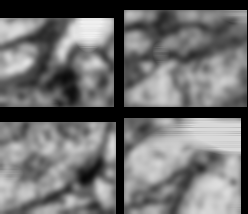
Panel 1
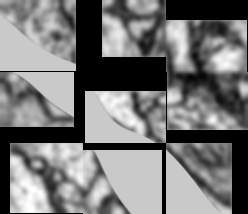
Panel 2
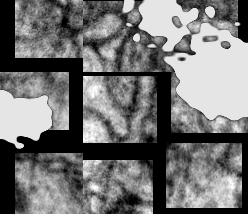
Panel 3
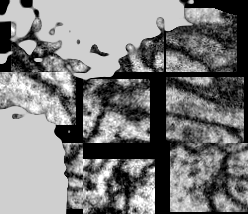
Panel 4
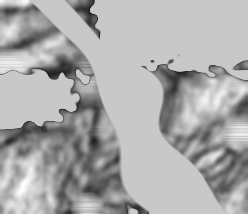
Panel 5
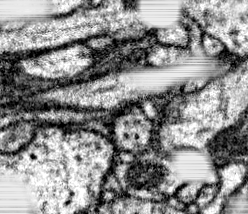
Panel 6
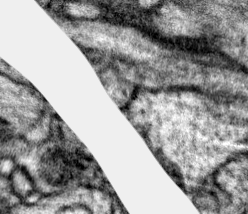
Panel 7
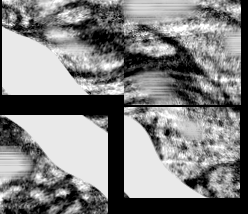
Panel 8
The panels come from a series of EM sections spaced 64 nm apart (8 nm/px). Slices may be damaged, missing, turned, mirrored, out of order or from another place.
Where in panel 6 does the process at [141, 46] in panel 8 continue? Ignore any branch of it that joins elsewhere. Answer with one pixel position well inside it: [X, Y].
[66, 64]

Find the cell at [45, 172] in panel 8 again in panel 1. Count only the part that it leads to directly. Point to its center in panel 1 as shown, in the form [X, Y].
[86, 69]

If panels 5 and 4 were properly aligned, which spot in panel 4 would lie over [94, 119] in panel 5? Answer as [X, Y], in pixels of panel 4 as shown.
[98, 124]

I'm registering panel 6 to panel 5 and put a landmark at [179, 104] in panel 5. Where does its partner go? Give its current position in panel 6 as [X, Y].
[157, 138]

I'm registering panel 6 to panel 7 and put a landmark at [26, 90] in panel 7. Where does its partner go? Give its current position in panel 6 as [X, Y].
[190, 99]

